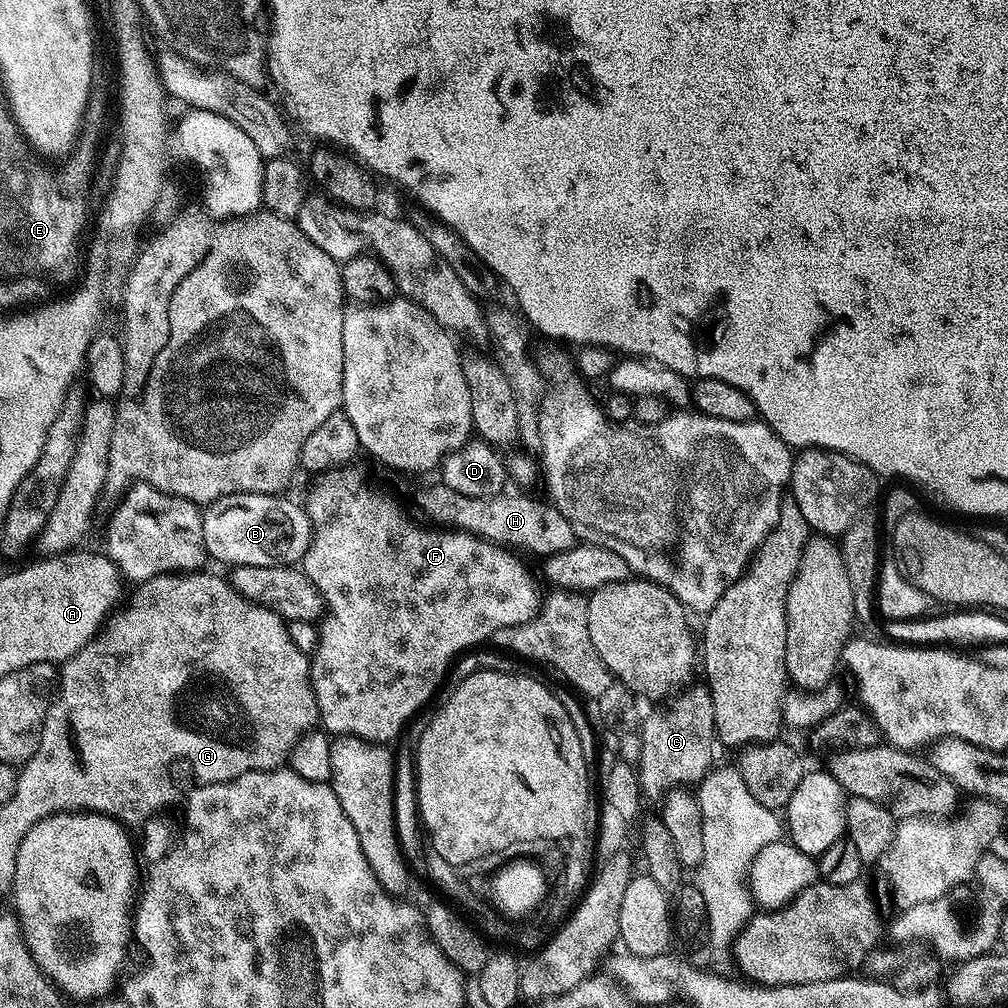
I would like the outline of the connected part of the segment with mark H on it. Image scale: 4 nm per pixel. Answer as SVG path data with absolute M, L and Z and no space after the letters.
M436 482L436 485L421 492L418 502L435 519L435 523L474 533L475 536L512 550L528 550L539 558L547 558L576 546L577 531L558 509L544 500L540 502L526 496L508 495L470 499L468 495L458 494L442 482Z

